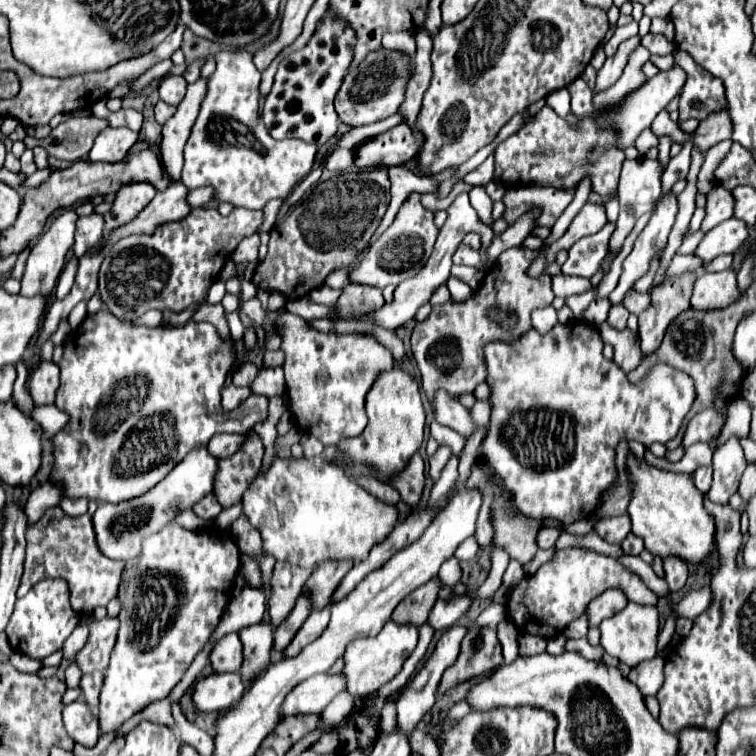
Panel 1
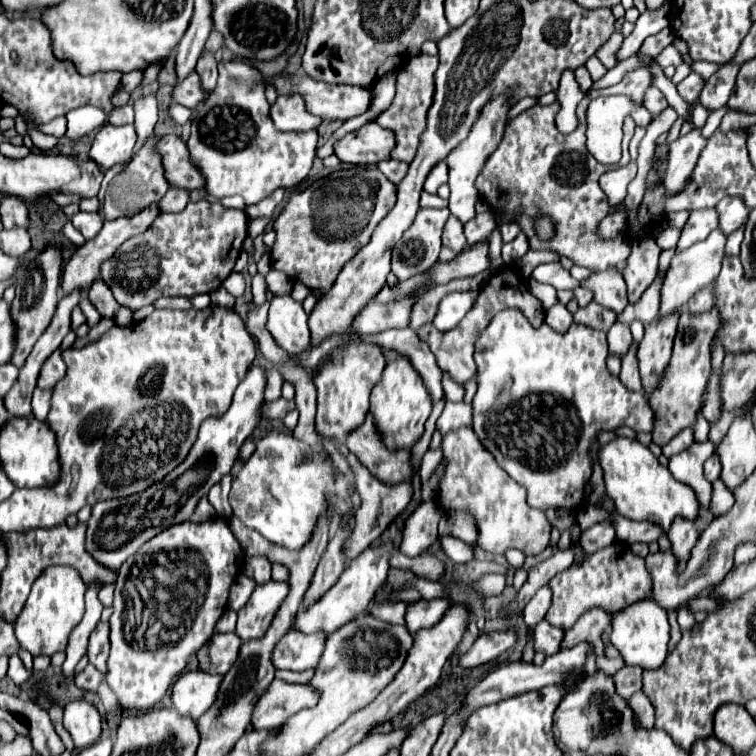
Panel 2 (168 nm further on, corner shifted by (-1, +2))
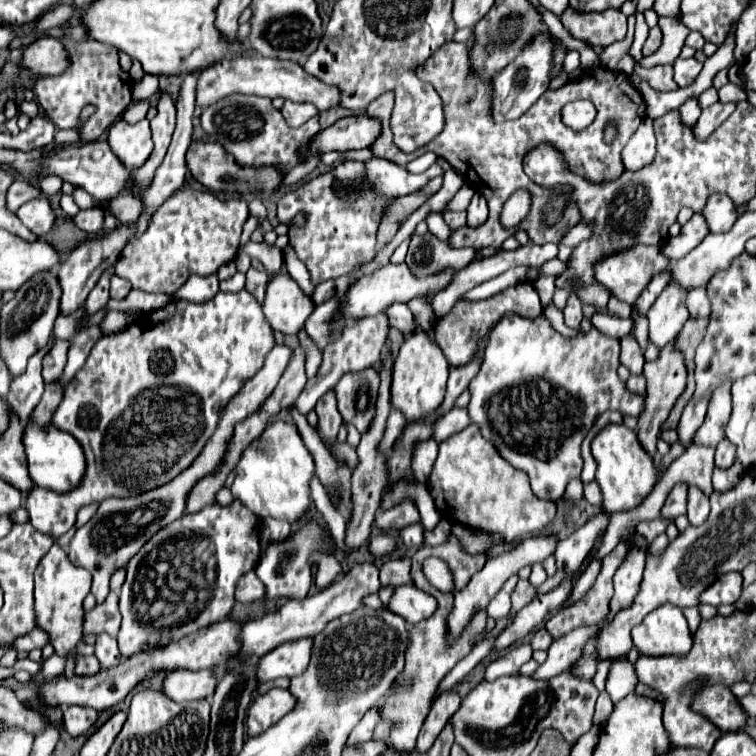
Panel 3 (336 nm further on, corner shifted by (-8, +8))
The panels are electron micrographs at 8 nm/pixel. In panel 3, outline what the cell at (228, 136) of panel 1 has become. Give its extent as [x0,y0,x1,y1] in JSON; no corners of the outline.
[200,95,320,175]

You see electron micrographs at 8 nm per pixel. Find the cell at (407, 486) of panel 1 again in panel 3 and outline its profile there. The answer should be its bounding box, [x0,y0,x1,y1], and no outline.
[334,367,378,433]

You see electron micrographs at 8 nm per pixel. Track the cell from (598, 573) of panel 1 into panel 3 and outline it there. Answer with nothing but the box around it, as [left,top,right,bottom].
[546,541,630,639]

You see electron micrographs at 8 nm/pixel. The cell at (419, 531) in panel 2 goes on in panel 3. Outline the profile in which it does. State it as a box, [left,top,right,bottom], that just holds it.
[400,523,424,547]

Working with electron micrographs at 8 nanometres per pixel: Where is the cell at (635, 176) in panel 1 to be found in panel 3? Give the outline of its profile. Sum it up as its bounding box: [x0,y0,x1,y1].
[539,258,567,276]

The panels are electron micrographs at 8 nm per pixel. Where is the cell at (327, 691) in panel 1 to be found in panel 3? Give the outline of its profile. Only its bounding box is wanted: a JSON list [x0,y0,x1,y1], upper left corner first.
[246,689,296,735]

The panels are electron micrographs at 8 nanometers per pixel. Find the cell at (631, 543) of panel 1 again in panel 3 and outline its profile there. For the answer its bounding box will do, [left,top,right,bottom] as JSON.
[660,485,686,519]

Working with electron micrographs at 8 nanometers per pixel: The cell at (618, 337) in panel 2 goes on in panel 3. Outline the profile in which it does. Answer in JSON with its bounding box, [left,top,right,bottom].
[620,335,644,375]

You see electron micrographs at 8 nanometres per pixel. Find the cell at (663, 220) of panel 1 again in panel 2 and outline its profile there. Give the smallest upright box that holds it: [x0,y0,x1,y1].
[665,127,707,193]

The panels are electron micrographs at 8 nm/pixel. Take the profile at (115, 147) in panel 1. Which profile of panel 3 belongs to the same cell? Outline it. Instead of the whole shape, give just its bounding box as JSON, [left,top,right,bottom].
[108,119,152,169]

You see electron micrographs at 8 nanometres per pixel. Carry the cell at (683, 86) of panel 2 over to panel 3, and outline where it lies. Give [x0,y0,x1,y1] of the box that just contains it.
[674,59,702,87]

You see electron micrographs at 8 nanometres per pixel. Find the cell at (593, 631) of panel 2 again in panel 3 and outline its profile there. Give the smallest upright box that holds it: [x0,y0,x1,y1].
[532,625,598,679]

